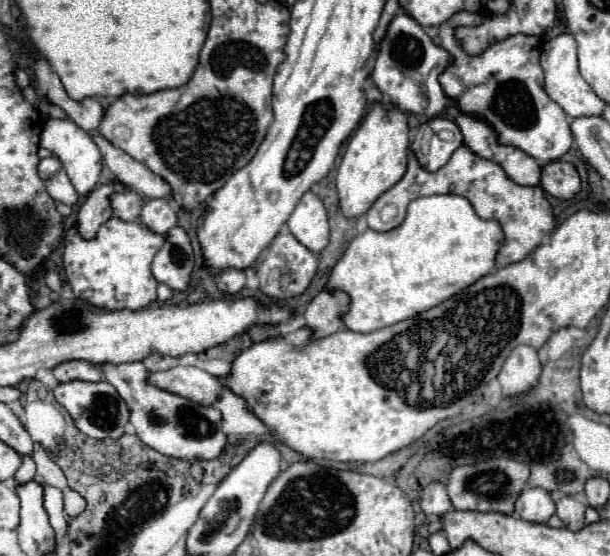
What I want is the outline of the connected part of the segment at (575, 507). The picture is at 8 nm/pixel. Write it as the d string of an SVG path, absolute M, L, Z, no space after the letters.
M564 495L556 501L556 515L570 531L578 531L584 527L584 511L586 511L586 505L578 497Z

